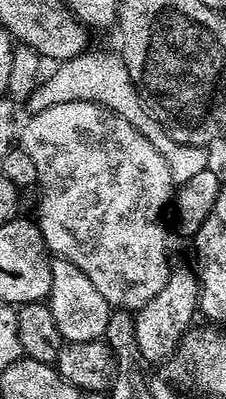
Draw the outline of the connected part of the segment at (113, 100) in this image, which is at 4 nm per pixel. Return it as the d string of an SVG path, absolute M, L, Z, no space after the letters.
M88 50L77 57L68 58L59 63L54 69L56 70L46 82L44 80L37 84L30 98L23 105L22 109L27 117L38 115L39 112L44 112L47 107L52 107L54 104L96 102L122 116L154 144L154 148L161 152L163 159L171 168L173 185L185 183L186 180L190 180L191 177L209 167L209 151L205 147L179 144L166 132L165 126L145 109L141 96L130 79L130 72L126 69L124 59L117 53L104 54Z

